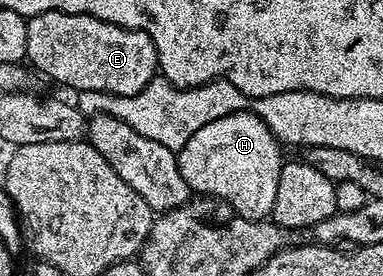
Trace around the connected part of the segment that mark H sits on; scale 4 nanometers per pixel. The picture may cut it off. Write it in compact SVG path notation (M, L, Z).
M250 110L239 111L236 115L221 117L217 121L209 121L185 141L185 145L177 153L181 177L191 186L192 192L204 191L207 195L216 195L219 199L227 199L229 206L235 210L234 214L240 219L263 221L270 216L273 201L277 198L277 183L279 174L285 162L284 148L275 134L271 132L264 119Z

